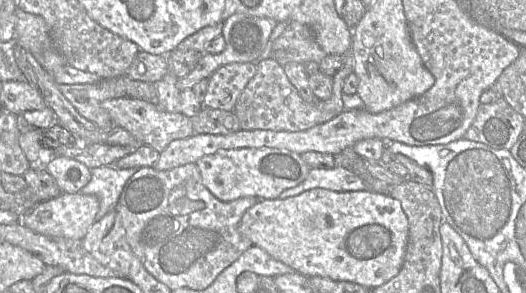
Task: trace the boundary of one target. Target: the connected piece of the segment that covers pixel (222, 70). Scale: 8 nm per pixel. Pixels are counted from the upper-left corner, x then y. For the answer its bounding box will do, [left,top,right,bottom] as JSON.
[205,62,255,111]

